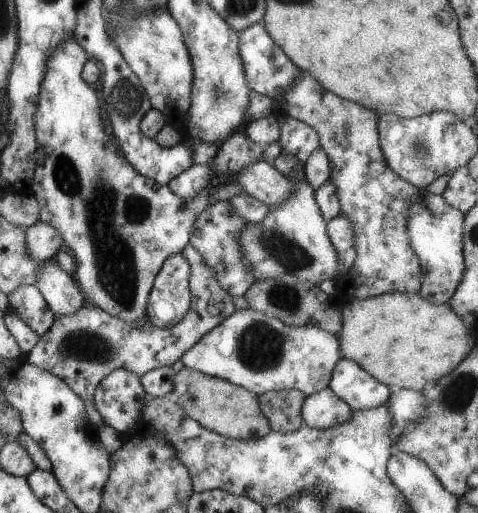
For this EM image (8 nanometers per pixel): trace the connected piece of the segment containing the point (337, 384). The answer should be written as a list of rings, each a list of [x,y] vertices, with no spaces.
[[[343,357],[333,370],[329,387],[353,410],[382,406],[392,394],[390,387],[377,381],[356,361]]]

